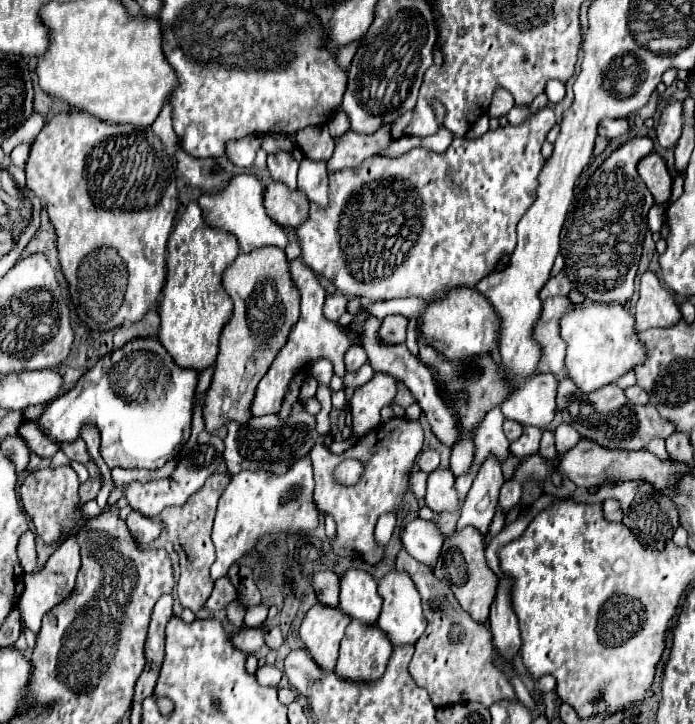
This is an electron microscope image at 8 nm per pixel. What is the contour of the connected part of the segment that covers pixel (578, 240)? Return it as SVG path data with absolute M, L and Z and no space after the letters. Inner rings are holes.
M633 138L621 148L617 148L589 178L583 196L579 198L579 204L575 210L567 216L565 226L563 226L563 236L561 236L561 254L565 256L565 272L573 284L585 298L593 302L619 302L625 304L631 294L633 294L633 280L637 272L637 264L641 258L641 248L643 248L643 238L647 232L647 212L653 206L651 192L647 186L641 182L637 174L637 164L641 158L653 152L653 142L651 138ZM601 246L607 246L609 252L601 252Z

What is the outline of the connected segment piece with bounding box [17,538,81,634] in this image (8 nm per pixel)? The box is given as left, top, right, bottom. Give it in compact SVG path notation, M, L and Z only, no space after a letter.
M69 538L65 540L53 554L51 558L47 560L47 564L37 570L37 572L29 572L23 576L23 582L25 582L25 590L23 590L23 596L19 598L19 612L21 612L21 622L27 630L31 632L39 632L41 628L41 618L47 610L51 610L53 606L61 604L75 588L75 580L77 580L77 574L79 574L79 546L75 542L75 538Z

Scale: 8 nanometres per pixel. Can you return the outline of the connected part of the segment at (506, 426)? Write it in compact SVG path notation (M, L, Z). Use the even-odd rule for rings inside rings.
M505 420L505 422L503 422L503 432L505 432L507 440L509 440L509 442L513 442L513 440L517 440L517 438L521 436L521 432L523 432L523 426L521 426L519 422Z

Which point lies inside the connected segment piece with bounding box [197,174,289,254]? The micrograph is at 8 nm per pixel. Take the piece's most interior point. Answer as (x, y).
(239, 209)

